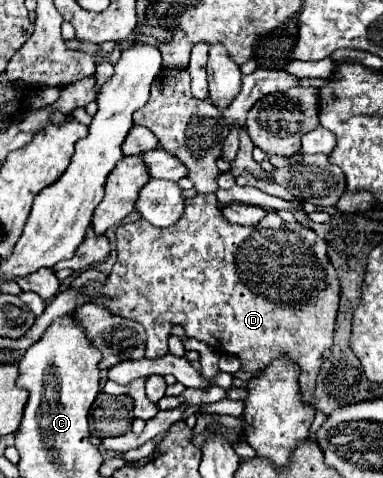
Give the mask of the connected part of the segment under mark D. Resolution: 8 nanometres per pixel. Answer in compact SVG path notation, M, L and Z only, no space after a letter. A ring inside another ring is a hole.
M196 194L194 198L186 200L184 204L184 214L182 218L168 228L156 228L152 224L148 224L146 220L138 220L132 224L122 224L116 228L116 250L118 250L118 260L112 268L112 272L108 274L108 278L102 282L88 282L84 288L80 288L78 292L90 296L90 302L94 302L96 306L104 306L108 308L112 314L120 314L124 318L132 318L136 322L140 322L146 330L148 336L148 344L146 344L146 358L154 360L168 353L168 336L171 331L171 324L180 324L186 332L186 336L196 338L200 342L206 342L212 350L218 350L220 354L232 354L240 360L244 372L254 372L260 374L268 362L278 360L278 358L288 358L294 364L298 364L300 374L298 374L298 384L300 384L300 396L304 404L310 404L314 398L314 388L316 388L316 378L320 372L320 366L324 362L324 358L330 354L332 348L332 340L334 340L334 322L336 322L336 314L338 314L338 304L340 304L340 278L336 274L336 268L332 266L328 254L326 254L326 242L322 238L316 236L314 230L302 226L300 222L284 222L274 210L270 210L256 226L236 226L230 224L228 220L224 220L222 216L222 208L218 204L216 194Z

